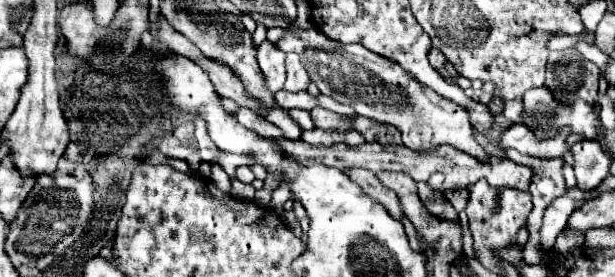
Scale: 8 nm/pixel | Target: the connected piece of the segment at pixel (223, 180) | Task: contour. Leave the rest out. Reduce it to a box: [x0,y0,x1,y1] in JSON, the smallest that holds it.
[209,160,231,192]

